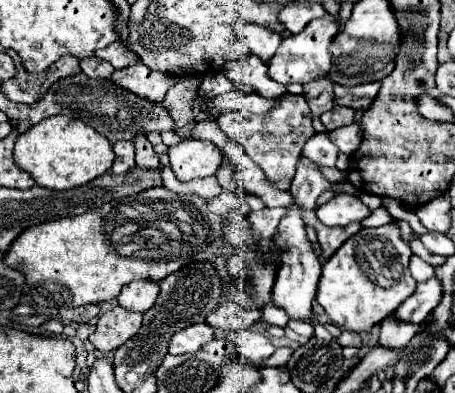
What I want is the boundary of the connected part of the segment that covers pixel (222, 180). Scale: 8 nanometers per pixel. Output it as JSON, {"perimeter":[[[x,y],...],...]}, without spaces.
{"perimeter":[[[222,167],[218,173],[216,173],[216,177],[218,177],[218,183],[222,185],[222,189],[226,189],[226,191],[234,191],[234,193],[238,193],[240,191],[240,187],[238,187],[238,181],[236,181],[236,175],[234,175],[234,167]]]}

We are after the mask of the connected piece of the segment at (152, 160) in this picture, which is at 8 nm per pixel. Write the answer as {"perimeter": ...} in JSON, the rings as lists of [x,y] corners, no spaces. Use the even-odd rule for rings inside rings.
{"perimeter":[[[136,135],[134,137],[136,143],[136,165],[138,167],[150,167],[150,169],[158,169],[158,155],[154,153],[150,141],[146,139],[146,135]]]}

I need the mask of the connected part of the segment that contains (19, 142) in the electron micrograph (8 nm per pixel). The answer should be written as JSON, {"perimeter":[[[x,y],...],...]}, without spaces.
{"perimeter":[[[46,117],[16,139],[14,161],[46,189],[66,191],[104,175],[114,163],[112,143],[96,129],[66,117]]]}

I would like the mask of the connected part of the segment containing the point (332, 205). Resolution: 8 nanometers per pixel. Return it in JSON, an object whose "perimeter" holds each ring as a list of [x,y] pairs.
{"perimeter":[[[340,193],[332,197],[328,203],[316,209],[318,219],[324,225],[348,225],[352,221],[360,221],[370,215],[370,209],[354,195]]]}

